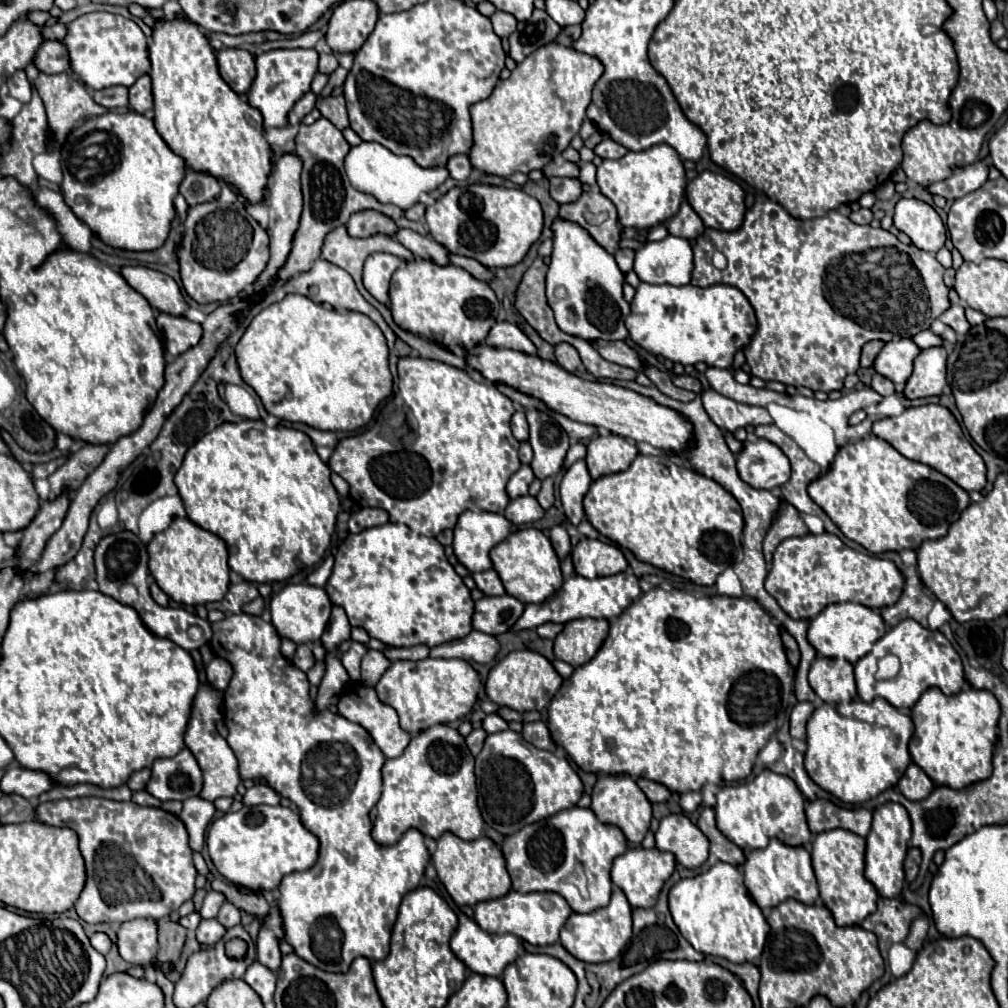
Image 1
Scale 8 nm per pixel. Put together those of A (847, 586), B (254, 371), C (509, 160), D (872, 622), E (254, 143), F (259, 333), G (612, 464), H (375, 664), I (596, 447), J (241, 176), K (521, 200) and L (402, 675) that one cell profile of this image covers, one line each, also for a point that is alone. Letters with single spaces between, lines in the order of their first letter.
A
B F
C
D
E J
G I
H
K
L

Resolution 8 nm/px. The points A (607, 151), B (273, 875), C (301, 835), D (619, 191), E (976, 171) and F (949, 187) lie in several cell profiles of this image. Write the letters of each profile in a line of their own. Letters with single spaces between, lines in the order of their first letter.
A
B C
D
E F

